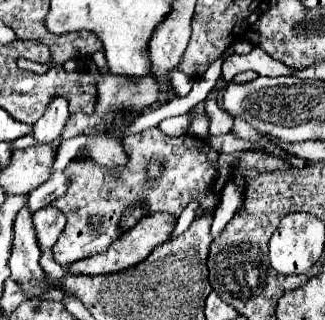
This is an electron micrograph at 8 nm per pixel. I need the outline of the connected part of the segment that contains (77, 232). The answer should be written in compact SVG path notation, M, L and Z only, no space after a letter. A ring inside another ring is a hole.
M157 127L143 133L127 135L123 147L129 153L129 165L119 171L117 179L113 179L109 169L99 167L97 163L69 163L69 189L61 199L53 203L67 217L67 225L53 245L53 259L61 267L69 267L75 261L107 251L107 247L119 237L119 219L123 211L137 201L145 203L147 215L163 211L179 217L187 203L193 199L199 201L197 215L203 215L203 211L213 213L221 201L221 191L233 177L239 177L245 189L245 169L253 167L259 171L273 171L289 167L285 161L269 157L261 151L241 151L233 155L215 153L201 137L169 137ZM151 159L161 159L165 165L163 175L161 179L157 179L157 183L149 183L147 179L147 165ZM235 159L241 159L241 163L235 163Z

